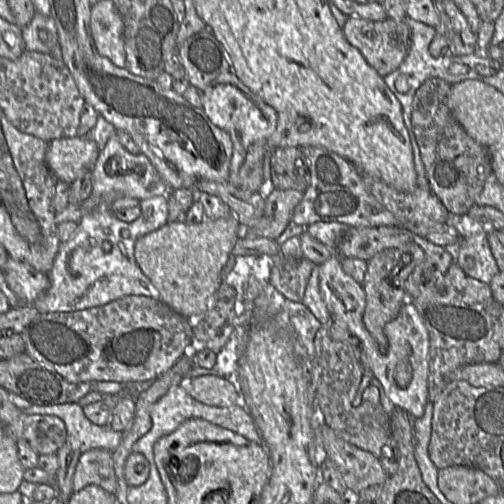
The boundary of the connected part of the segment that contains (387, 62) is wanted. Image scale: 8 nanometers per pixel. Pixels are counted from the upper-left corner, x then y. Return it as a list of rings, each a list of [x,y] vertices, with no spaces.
[[[348,17],[342,27],[345,39],[357,48],[367,63],[382,77],[398,69],[407,56],[410,44],[410,29],[403,20],[390,17],[383,21],[371,21],[359,17]]]

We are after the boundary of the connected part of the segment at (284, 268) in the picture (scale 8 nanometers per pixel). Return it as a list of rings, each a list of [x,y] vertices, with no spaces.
[[[279,254],[273,257],[275,264],[270,277],[271,285],[285,298],[301,302],[316,264],[304,256],[285,258]]]

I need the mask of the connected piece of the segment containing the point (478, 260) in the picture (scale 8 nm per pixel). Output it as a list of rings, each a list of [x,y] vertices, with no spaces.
[[[448,216],[446,223],[455,228],[463,238],[461,248],[453,245],[445,246],[464,272],[471,278],[489,284],[500,272],[488,242],[488,228],[483,223],[465,216]]]

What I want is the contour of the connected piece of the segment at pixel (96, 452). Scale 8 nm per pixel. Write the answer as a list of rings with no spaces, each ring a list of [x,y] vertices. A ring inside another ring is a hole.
[[[95,448],[80,456],[73,477],[73,491],[78,492],[91,484],[100,486],[107,492],[116,493],[117,478],[112,452]]]

